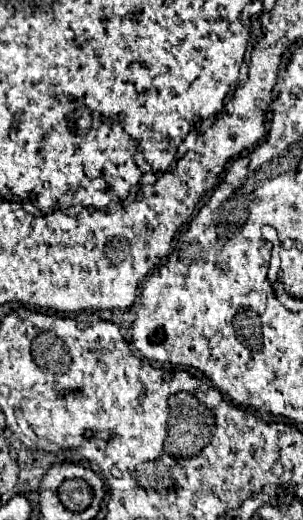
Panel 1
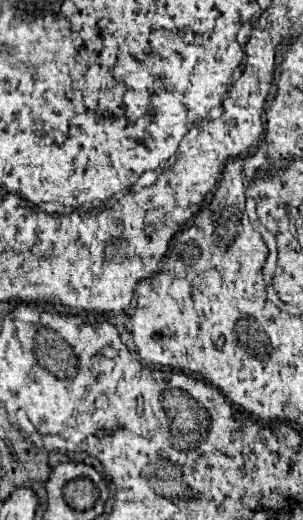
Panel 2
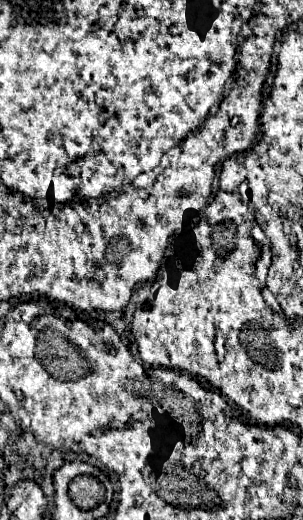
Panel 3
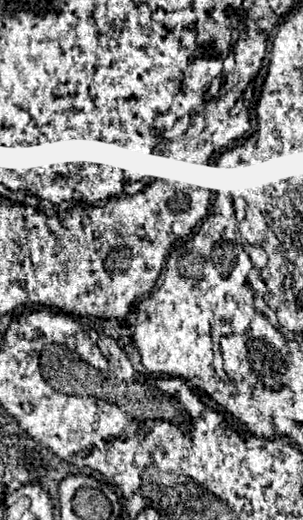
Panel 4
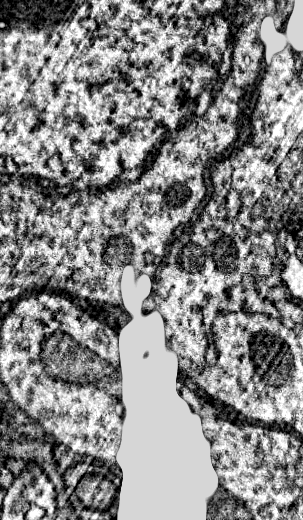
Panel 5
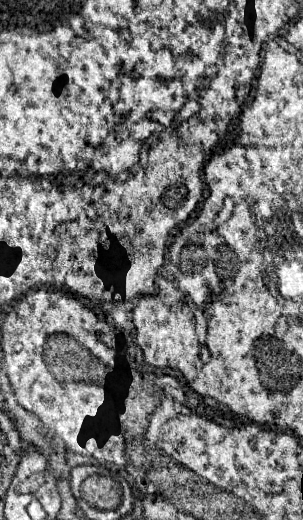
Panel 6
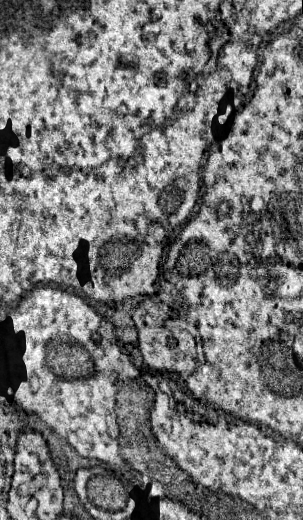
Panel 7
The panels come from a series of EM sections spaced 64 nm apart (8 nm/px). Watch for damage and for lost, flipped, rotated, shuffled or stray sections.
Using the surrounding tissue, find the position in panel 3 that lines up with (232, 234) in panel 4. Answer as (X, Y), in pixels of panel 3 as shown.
(231, 224)

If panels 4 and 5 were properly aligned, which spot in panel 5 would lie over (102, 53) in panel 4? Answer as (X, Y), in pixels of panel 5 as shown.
(103, 65)

